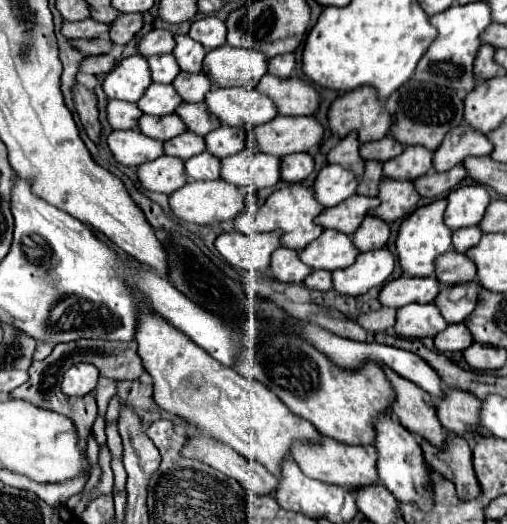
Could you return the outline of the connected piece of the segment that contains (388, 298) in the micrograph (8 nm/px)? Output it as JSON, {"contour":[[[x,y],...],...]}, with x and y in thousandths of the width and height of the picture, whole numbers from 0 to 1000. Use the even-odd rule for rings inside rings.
{"contour":[[[791,527],[755,546],[748,561],[748,576],[755,584],[791,588],[811,576],[846,580],[858,573],[862,561],[866,561],[866,534],[858,527],[842,527],[842,531]]]}

